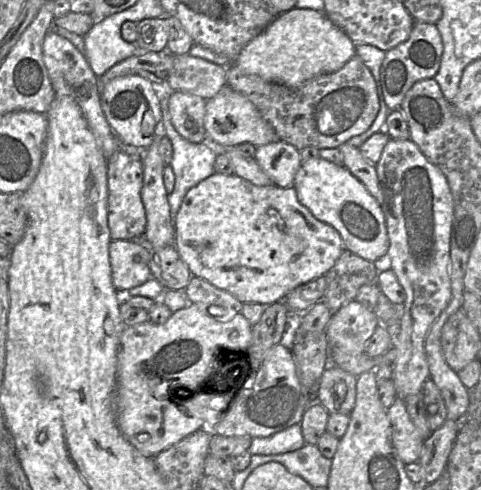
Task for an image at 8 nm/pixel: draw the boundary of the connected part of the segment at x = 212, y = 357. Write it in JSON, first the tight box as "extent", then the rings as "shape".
{"extent":[117,303,252,458],"shape":[[[189,303],[186,307],[179,309],[171,314],[169,319],[164,324],[153,324],[149,321],[126,327],[120,339],[118,350],[118,376],[117,376],[117,423],[123,436],[144,456],[154,458],[166,448],[181,441],[190,434],[201,430],[209,429],[227,410],[230,405],[233,395],[230,393],[232,386],[226,388],[226,399],[220,405],[220,400],[217,396],[200,394],[199,390],[203,384],[210,378],[214,377],[218,371],[219,360],[216,356],[217,350],[248,350],[252,339],[252,324],[244,317],[242,313],[237,313],[225,320],[219,320],[208,315],[204,311],[204,304]]]}

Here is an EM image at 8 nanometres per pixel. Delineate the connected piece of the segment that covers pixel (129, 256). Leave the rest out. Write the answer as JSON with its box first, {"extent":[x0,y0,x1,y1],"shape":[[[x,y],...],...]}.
{"extent":[109,240,151,291],"shape":[[[112,240],[109,259],[112,282],[117,291],[142,285],[151,277],[150,248],[143,242]]]}

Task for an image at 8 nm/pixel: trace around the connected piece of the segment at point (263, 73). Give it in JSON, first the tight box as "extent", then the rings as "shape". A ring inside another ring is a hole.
{"extent":[230,7,355,86],"shape":[[[293,7],[274,20],[241,50],[230,65],[246,74],[285,85],[299,86],[314,77],[332,73],[355,55],[355,44],[324,12]]]}

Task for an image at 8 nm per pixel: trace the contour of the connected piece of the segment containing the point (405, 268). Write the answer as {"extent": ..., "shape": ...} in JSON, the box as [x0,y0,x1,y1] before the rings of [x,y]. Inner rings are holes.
{"extent":[375,138,453,400],"shape":[[[390,138],[375,169],[384,195],[381,207],[389,239],[390,269],[405,291],[403,315],[396,330],[392,330],[397,355],[391,377],[396,395],[405,400],[420,393],[429,378],[425,337],[451,297],[449,251],[453,199],[445,175],[410,139]]]}

